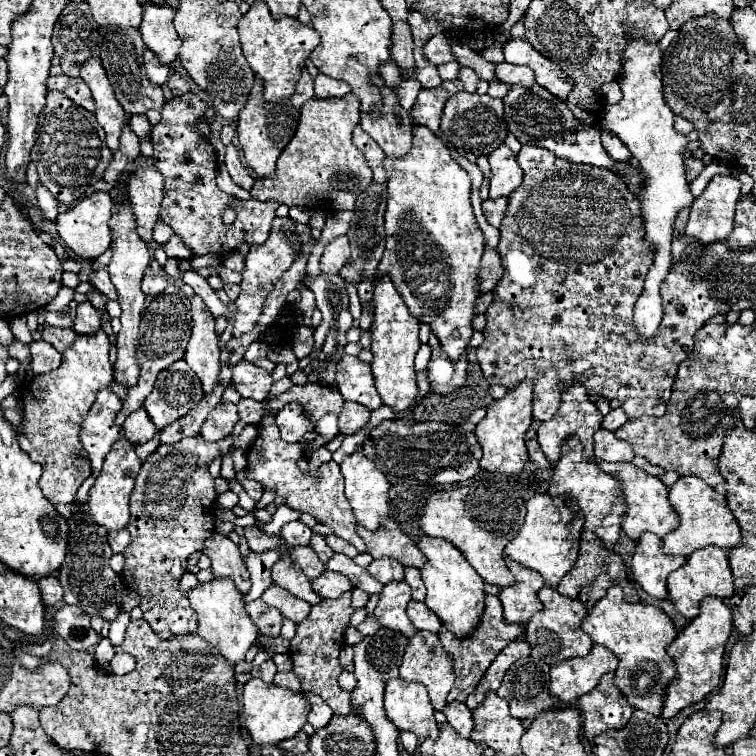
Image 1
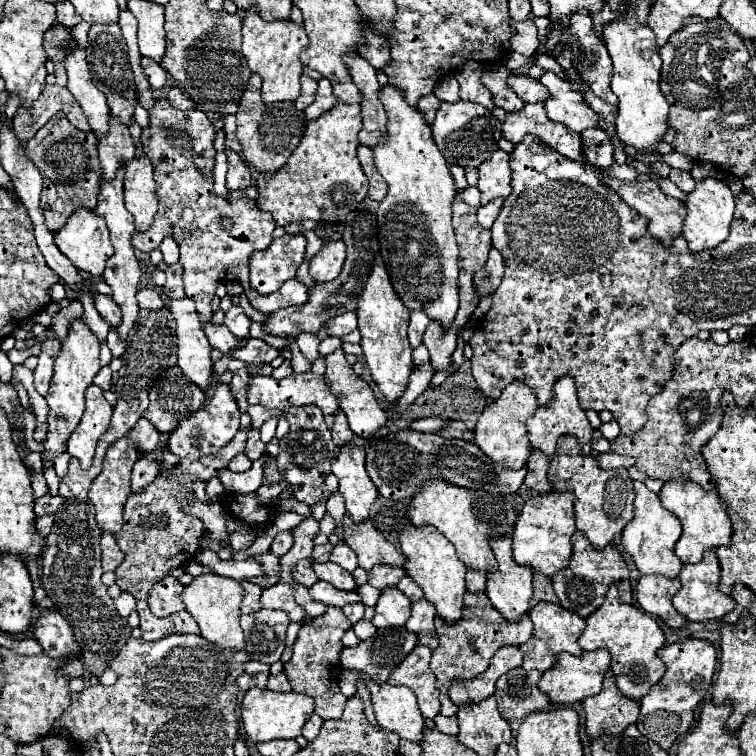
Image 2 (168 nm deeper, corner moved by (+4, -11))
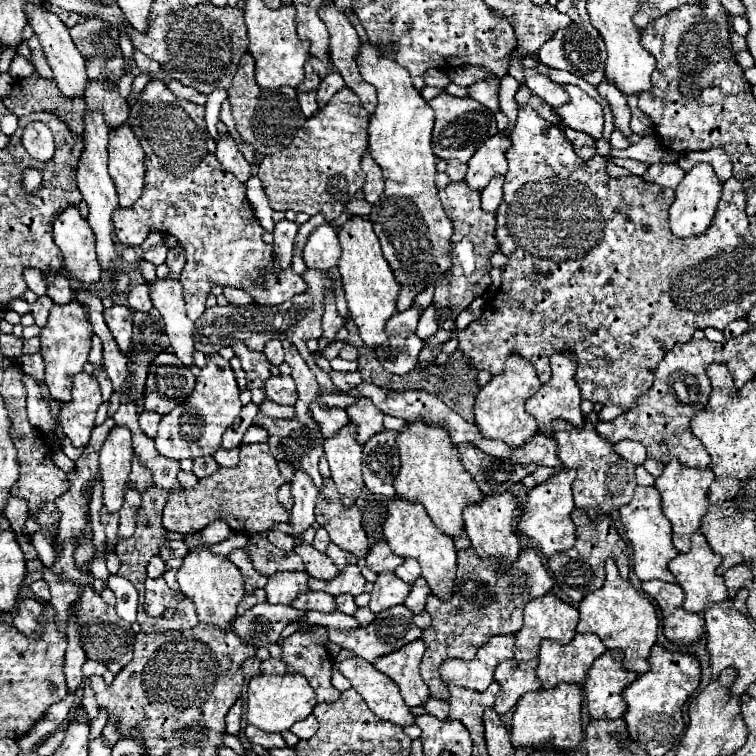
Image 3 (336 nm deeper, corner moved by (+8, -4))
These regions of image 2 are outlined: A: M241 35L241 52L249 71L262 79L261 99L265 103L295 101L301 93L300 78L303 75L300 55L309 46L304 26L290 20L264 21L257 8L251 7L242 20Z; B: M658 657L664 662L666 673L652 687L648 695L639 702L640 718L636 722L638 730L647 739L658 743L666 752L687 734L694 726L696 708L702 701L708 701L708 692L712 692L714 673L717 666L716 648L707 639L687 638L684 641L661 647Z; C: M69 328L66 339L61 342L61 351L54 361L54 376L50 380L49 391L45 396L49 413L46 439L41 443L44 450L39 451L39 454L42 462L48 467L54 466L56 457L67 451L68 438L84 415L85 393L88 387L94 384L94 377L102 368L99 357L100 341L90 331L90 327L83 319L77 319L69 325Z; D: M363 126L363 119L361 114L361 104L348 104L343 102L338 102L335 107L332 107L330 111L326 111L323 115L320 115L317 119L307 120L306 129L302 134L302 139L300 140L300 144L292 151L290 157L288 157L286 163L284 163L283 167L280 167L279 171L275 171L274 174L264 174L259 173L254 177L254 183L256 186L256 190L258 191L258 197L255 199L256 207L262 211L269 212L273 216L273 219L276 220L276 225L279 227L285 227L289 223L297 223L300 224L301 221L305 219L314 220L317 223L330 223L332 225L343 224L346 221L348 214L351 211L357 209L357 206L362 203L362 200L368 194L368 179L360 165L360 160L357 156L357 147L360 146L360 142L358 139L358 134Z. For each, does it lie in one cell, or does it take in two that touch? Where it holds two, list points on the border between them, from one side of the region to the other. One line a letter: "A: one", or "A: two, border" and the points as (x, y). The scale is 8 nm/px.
A: one
B: one
C: one
D: one

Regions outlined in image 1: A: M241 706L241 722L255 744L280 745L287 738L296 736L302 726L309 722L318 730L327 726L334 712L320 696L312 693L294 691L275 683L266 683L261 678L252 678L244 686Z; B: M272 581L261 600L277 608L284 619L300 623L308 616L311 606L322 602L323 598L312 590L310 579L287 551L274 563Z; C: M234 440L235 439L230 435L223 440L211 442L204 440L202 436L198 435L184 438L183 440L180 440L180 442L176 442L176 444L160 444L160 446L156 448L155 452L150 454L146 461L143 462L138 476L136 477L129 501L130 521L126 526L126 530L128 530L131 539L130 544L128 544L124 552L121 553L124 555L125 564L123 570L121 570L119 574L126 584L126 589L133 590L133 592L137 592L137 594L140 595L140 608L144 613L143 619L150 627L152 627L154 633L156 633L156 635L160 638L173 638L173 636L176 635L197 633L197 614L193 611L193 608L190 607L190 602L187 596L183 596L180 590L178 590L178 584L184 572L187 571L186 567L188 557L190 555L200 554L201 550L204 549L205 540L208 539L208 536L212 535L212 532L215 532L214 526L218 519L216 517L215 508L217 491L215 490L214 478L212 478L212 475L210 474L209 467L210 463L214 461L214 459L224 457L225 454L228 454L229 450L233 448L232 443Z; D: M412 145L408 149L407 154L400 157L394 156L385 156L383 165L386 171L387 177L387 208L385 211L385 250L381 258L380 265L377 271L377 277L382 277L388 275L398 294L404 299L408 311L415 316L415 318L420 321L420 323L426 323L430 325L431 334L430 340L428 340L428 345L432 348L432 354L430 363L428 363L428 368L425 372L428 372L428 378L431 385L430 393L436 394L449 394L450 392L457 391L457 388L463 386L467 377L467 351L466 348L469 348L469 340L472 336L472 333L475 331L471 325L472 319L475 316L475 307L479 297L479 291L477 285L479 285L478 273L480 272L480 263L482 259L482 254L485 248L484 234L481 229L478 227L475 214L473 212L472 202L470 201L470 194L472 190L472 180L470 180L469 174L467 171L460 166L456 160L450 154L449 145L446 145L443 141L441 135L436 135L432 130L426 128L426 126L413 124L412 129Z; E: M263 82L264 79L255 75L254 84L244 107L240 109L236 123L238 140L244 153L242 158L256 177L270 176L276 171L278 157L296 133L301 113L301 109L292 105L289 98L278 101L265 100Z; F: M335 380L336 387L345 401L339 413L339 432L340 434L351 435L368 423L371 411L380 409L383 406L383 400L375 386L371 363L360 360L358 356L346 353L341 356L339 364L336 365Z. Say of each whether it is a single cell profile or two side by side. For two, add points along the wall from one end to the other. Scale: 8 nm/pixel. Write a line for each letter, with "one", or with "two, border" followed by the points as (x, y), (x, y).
A: two, border (304, 693), (303, 695), (311, 706), (306, 716), (307, 721)
B: two, border (273, 584), (278, 583), (311, 605)
C: one
D: two, border (431, 333), (437, 338), (443, 351), (450, 359), (456, 359), (465, 351)
E: one
F: two, border (345, 401), (355, 401), (371, 410)

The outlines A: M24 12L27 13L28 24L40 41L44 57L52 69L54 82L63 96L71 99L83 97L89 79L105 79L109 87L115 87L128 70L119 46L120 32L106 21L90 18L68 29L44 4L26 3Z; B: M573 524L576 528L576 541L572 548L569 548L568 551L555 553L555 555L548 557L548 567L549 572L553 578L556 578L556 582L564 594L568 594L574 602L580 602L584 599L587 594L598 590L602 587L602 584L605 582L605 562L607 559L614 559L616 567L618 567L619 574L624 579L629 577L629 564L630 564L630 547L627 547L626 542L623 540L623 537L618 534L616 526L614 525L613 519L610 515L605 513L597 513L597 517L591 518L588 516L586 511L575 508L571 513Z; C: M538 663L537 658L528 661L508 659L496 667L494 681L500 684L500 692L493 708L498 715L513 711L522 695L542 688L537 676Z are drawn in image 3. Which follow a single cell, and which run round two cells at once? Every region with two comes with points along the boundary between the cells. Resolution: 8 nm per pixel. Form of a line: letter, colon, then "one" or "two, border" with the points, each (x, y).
A: two, border (69, 29), (68, 33), (72, 42), (84, 60), (84, 69), (88, 79)
B: one
C: one

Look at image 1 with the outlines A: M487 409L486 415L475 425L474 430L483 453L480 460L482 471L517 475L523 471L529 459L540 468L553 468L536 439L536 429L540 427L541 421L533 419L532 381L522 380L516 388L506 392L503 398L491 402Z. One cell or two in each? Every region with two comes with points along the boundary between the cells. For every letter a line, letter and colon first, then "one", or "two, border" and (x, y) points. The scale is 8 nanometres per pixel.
A: two, border (533, 419), (524, 435), (529, 458)

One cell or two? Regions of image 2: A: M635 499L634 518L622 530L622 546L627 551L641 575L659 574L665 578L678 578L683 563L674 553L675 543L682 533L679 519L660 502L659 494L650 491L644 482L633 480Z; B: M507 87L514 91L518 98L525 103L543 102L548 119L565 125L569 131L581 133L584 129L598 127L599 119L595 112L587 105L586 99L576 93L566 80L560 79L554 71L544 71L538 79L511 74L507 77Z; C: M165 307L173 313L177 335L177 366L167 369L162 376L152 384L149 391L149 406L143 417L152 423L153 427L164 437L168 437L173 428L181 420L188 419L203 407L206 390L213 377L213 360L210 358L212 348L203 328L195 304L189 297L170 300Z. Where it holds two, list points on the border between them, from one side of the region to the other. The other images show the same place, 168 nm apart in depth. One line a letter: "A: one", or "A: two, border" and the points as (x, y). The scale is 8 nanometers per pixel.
A: one
B: two, border (536, 79), (548, 92), (548, 95), (542, 101)
C: two, border (176, 366), (185, 376), (205, 391)

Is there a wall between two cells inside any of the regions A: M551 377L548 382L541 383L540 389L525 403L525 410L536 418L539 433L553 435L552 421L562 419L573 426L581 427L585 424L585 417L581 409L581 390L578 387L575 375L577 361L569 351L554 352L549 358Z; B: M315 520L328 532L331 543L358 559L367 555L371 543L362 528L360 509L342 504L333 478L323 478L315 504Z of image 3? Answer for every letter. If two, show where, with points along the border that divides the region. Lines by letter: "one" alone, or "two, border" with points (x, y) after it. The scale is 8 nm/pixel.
A: one
B: one

